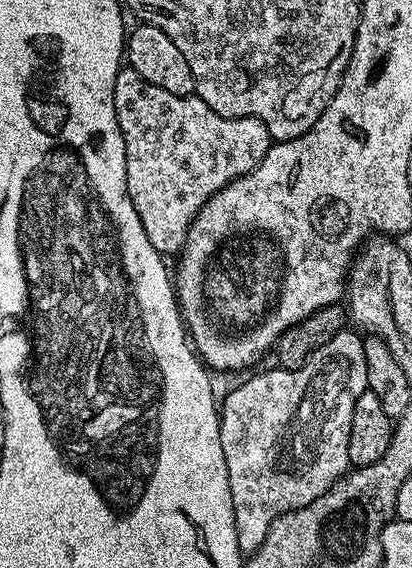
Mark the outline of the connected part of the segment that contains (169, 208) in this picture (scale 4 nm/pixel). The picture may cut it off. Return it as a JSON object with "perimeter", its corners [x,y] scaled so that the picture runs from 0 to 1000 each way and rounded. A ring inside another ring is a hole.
{"perimeter":[[[316,120],[291,121],[279,143],[279,195],[303,246],[303,310],[313,352],[323,352],[333,380],[342,380],[362,430],[371,430],[371,437],[381,437],[381,444],[398,451],[432,449],[493,361],[566,317],[595,310],[607,299],[621,299],[663,255],[653,225],[643,225],[633,211],[549,208],[517,197],[498,176],[478,169],[420,169],[420,162],[400,162],[400,155],[362,148]]]}

